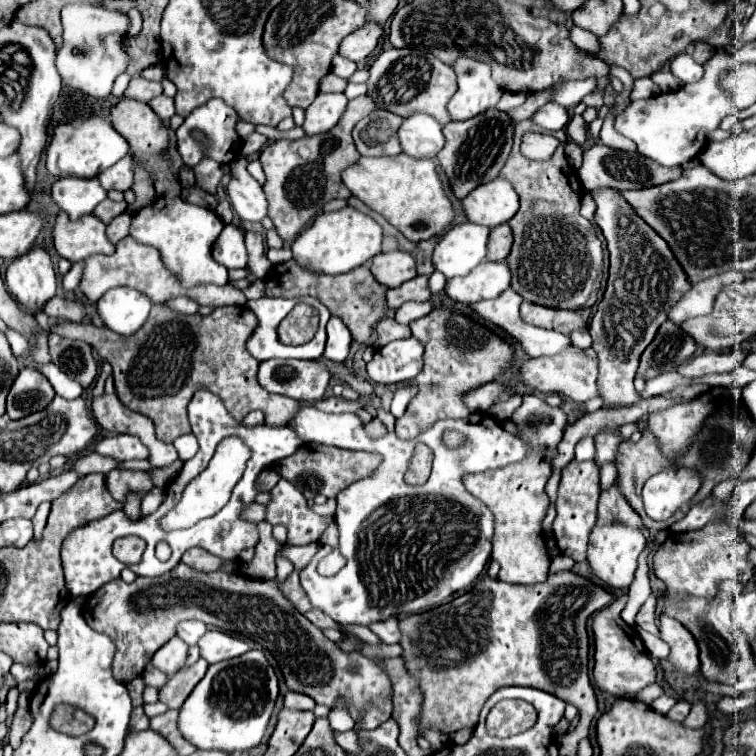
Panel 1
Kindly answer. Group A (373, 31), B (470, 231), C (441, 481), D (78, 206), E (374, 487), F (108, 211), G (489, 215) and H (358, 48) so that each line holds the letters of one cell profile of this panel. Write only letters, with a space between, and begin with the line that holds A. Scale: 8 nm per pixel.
A H
B
C E
D
F
G

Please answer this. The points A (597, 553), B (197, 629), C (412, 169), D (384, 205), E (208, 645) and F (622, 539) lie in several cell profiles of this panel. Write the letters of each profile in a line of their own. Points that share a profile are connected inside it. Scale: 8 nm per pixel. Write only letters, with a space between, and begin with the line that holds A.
A F
B
C D
E

